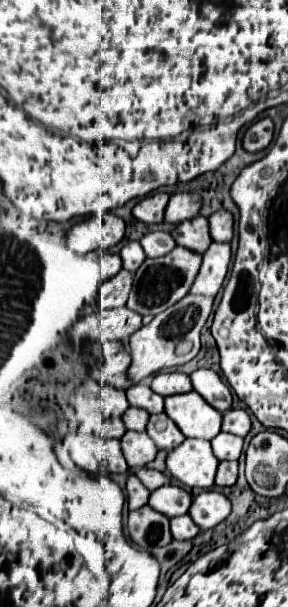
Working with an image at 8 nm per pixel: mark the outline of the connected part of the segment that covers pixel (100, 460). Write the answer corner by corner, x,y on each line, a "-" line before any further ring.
79,434
77,448
69,452
73,462
91,474
115,474
127,472
119,440
105,440
95,434

